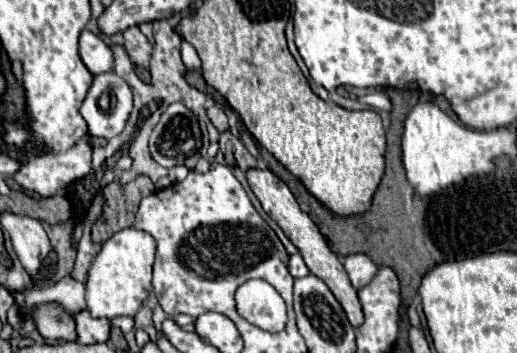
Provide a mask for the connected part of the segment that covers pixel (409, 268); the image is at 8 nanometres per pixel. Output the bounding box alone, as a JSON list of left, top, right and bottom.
[261,88,441,304]

